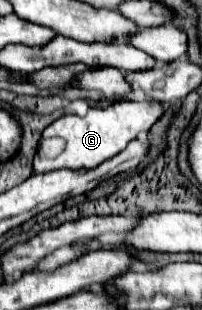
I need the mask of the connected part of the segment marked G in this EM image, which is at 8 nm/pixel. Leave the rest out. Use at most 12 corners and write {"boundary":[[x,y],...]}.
{"boundary":[[145,98],[55,120],[35,174],[97,168],[149,130],[165,104]]}

